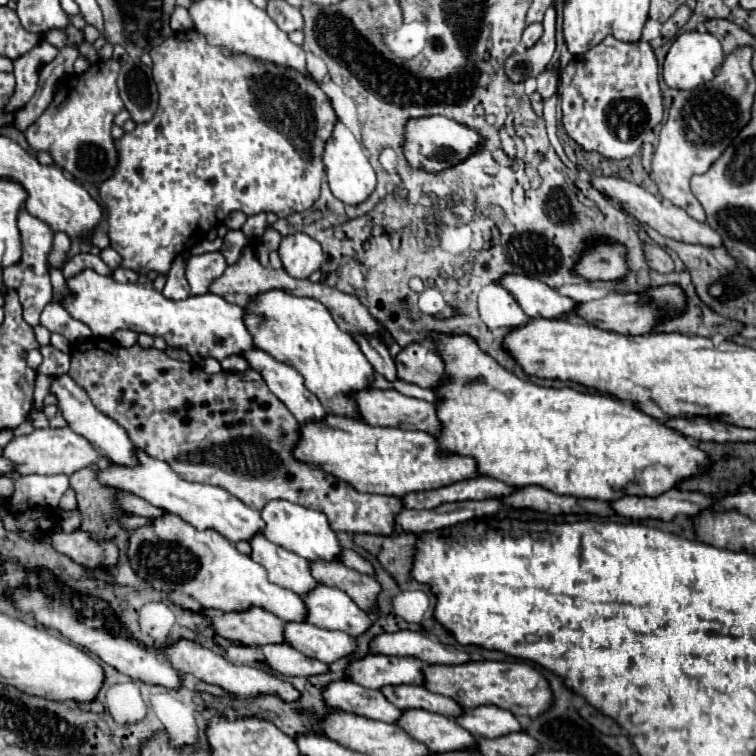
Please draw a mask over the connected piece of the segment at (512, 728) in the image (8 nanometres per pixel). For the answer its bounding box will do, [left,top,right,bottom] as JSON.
[457,706,523,738]

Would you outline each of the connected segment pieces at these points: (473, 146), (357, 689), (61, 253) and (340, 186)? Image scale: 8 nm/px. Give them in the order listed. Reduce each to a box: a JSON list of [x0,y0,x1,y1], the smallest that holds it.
[[403,116,483,172],[323,680,403,722],[49,232,71,268],[323,122,377,204]]

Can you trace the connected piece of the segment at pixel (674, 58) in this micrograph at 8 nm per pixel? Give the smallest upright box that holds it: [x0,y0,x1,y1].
[663,32,725,90]

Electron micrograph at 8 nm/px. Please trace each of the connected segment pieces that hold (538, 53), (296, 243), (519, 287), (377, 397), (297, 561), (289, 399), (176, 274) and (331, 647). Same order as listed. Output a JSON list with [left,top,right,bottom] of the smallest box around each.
[[505,4,557,82],[279,232,323,278],[499,274,579,320],[355,388,441,436],[249,534,319,598],[243,348,327,424],[163,254,189,300],[285,622,357,664]]

